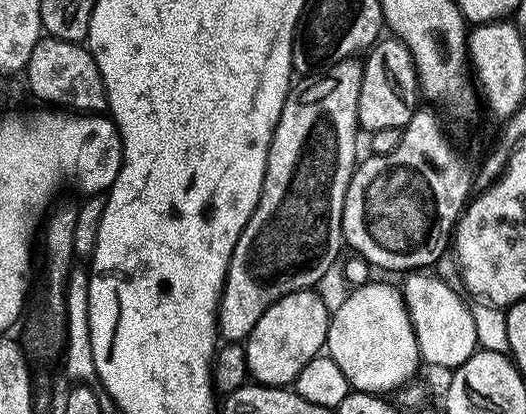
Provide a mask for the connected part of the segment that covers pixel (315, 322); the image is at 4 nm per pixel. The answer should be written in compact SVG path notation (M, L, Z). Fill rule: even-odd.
M314 289L292 291L292 295L284 295L276 303L256 319L256 327L245 339L246 362L250 368L249 376L260 385L277 385L279 387L293 386L295 379L304 371L304 367L323 352L330 326L331 306L326 306L324 298Z

